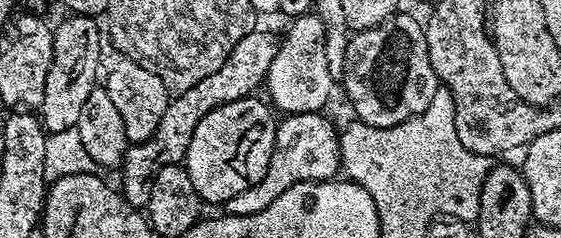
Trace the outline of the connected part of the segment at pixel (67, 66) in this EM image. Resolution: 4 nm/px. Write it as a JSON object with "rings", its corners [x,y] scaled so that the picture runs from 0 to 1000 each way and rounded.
{"rings":[[[160,67],[121,71],[96,122],[98,239],[80,336],[73,500],[86,559],[132,542],[137,496],[144,496],[144,445],[152,445],[152,412],[159,412],[171,349],[169,298],[176,286],[176,118],[169,105],[175,97]]]}

